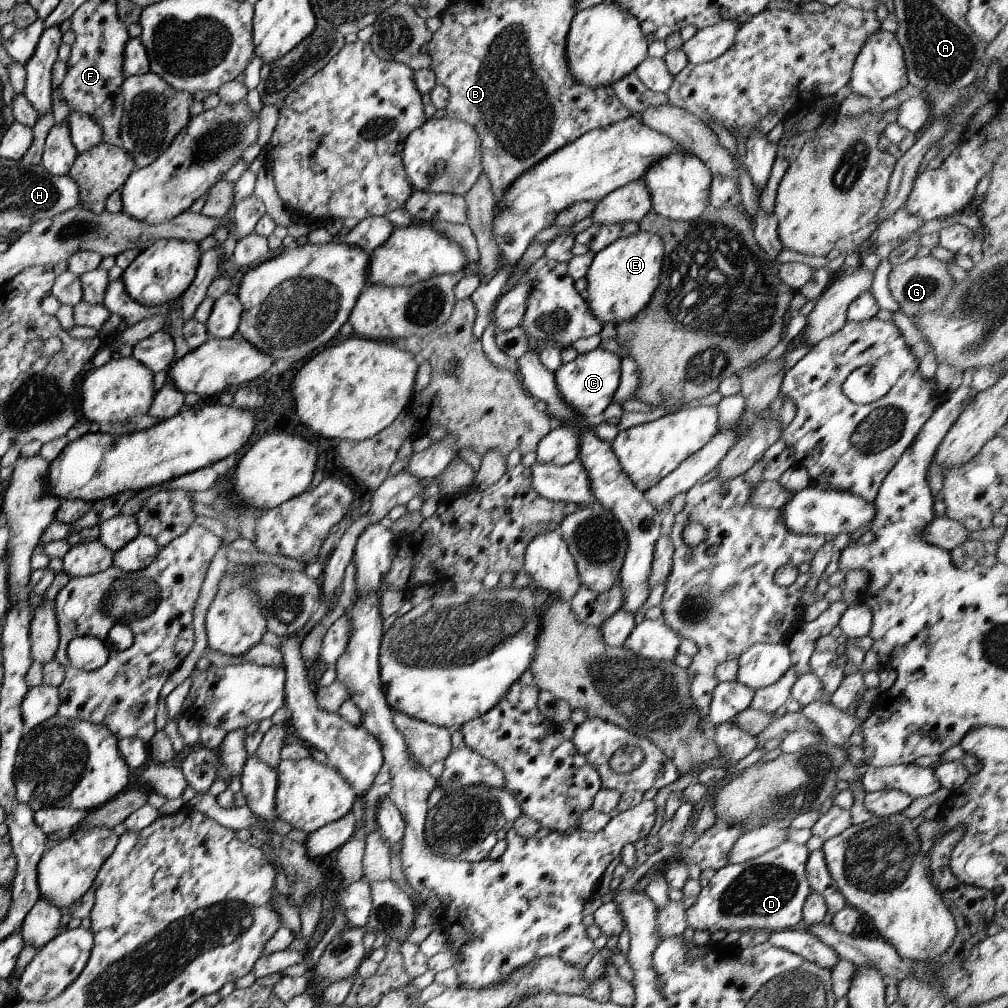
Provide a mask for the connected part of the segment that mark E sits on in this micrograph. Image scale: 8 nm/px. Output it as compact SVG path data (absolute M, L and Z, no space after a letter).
M637 230L594 254L584 277L587 288L583 291L583 296L589 311L602 325L606 322L615 325L619 321L631 319L645 308L659 282L663 252L659 236Z

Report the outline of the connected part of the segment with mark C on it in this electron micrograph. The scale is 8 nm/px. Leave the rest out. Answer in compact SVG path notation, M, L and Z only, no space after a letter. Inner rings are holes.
M599 347L585 354L577 354L575 360L561 364L553 373L554 384L561 401L579 417L592 423L601 417L603 410L612 403L620 382L620 358Z

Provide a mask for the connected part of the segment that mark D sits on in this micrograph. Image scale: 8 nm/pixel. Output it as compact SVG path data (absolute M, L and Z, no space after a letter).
M786 840L780 846L756 858L741 863L729 863L718 869L707 882L707 886L700 890L697 900L685 910L686 925L693 928L693 931L705 931L709 934L719 930L730 933L744 932L748 929L771 932L801 926L803 906L810 894L810 887L805 878L808 854L804 845Z

